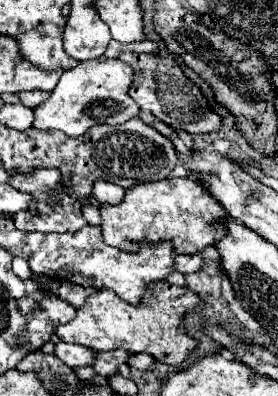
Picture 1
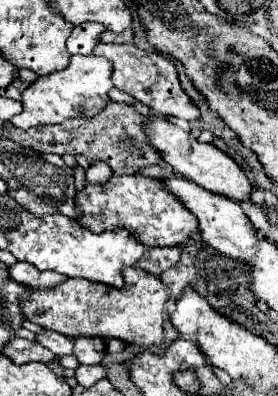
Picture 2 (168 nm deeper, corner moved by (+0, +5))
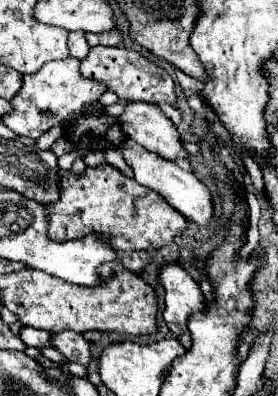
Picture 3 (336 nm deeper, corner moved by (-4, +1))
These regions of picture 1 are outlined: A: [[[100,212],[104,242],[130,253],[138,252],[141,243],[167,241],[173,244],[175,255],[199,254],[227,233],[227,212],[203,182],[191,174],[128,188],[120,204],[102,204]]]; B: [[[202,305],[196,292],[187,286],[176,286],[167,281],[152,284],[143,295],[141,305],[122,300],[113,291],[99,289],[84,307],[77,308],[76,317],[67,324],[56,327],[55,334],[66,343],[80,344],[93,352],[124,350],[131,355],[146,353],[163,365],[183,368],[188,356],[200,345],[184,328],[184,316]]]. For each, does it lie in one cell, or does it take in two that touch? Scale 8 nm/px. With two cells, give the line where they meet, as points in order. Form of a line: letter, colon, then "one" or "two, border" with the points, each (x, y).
A: one
B: one

